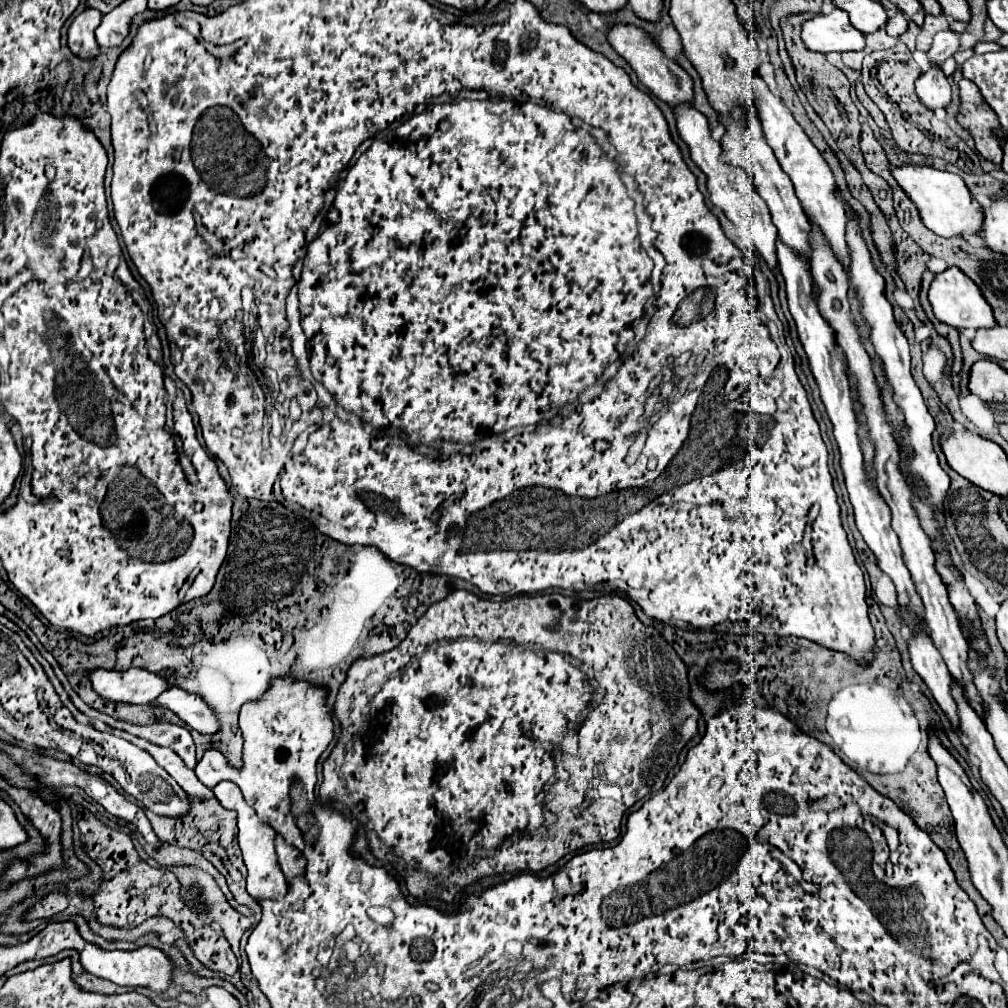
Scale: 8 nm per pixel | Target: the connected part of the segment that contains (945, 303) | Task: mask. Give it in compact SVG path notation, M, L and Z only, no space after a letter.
M949 267L943 273L937 273L931 289L929 289L929 301L933 305L933 313L939 321L955 327L955 329L965 329L965 327L973 327L973 329L991 329L997 327L991 305L987 303L987 299L983 299L983 293L979 291L979 287L975 283L971 283L971 279L967 275L963 275L963 271L959 271L957 267Z

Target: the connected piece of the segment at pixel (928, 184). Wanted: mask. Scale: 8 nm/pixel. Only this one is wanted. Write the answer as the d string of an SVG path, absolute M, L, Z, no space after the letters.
M905 165L905 167L891 167L893 177L905 189L905 193L915 201L925 227L941 237L967 237L979 235L983 229L983 207L971 195L965 181L947 171L939 171L929 165Z

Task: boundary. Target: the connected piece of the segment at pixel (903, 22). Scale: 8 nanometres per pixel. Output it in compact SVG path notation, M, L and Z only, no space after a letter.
M897 13L895 17L891 17L891 19L887 21L885 29L887 29L887 35L891 35L891 37L901 37L901 35L907 31L907 19L905 19L905 15L903 15L903 13Z

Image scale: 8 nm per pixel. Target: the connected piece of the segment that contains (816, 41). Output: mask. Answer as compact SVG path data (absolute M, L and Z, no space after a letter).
M835 7L829 15L815 15L807 23L803 23L801 37L807 49L819 53L865 49L865 35L851 27L849 15L839 7Z

